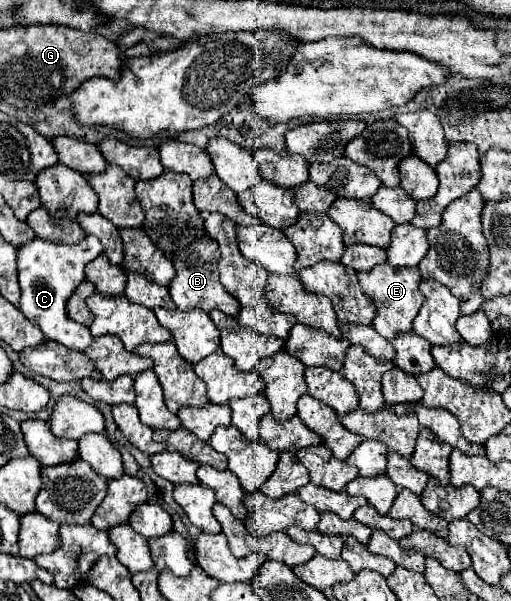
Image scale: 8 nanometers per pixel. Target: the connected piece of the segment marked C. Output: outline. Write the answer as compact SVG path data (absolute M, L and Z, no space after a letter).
M35 237L31 243L19 247L17 267L19 267L19 285L21 285L21 311L25 317L39 325L43 335L51 341L65 345L71 351L83 353L91 345L89 327L83 327L67 317L65 303L71 293L85 281L85 265L97 259L103 253L103 245L97 237L85 237L79 245L57 245L45 239Z

